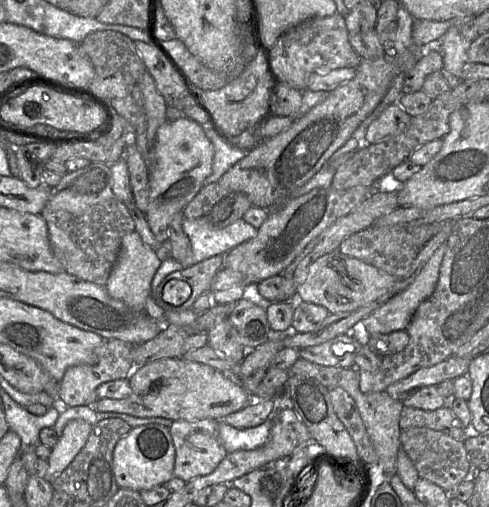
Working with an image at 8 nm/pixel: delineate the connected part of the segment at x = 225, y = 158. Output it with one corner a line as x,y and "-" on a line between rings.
212,123
201,124
206,136
214,146
212,172
205,179
204,185
217,182
236,162
244,158
249,151
233,145
223,137

